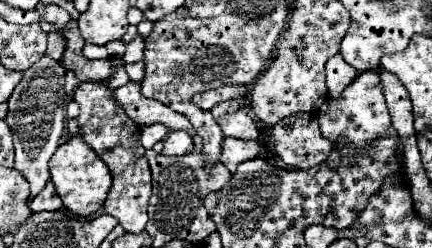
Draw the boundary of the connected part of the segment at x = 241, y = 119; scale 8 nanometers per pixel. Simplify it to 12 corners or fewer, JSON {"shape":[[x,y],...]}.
{"shape":[[245,109],[221,117],[225,137],[257,139],[259,129]]}

